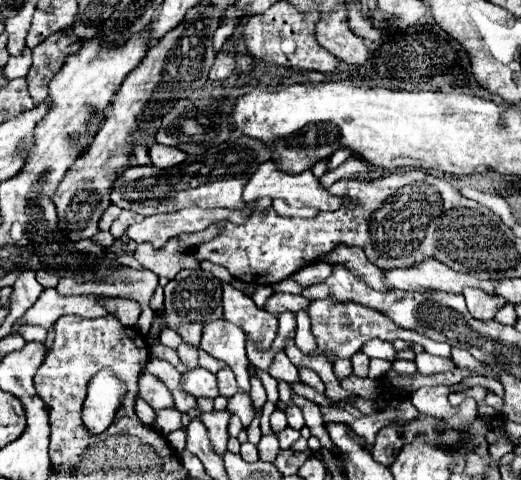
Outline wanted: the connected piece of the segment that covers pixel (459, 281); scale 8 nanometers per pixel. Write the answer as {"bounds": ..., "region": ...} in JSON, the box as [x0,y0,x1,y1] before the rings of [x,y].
{"bounds":[384,258,494,294],"region":[[[428,258],[412,268],[396,268],[384,272],[384,282],[388,288],[426,292],[426,290],[444,290],[444,292],[462,292],[466,286],[482,288],[484,292],[494,294],[494,284],[488,280],[478,280],[468,274],[454,272],[444,262]]]}

